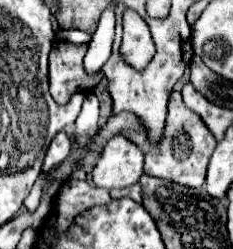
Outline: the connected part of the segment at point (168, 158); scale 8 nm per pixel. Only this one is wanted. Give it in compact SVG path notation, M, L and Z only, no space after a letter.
M173 90L169 98L169 114L167 114L167 124L165 124L165 138L159 146L149 150L145 154L145 174L165 178L177 184L183 184L187 188L201 188L205 184L205 172L209 158L217 146L215 136L207 130L205 122L199 120L199 114L193 110L187 110L183 104L181 92Z

